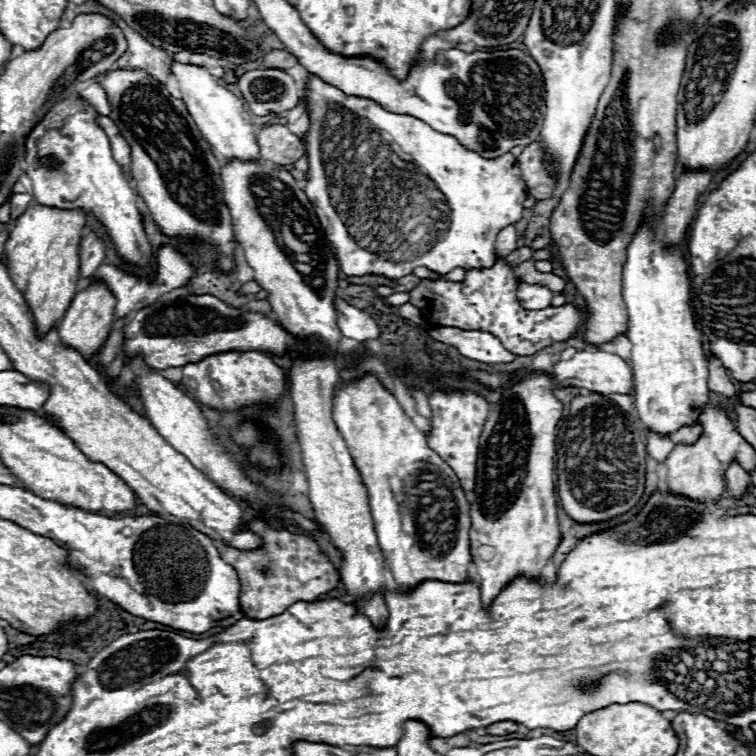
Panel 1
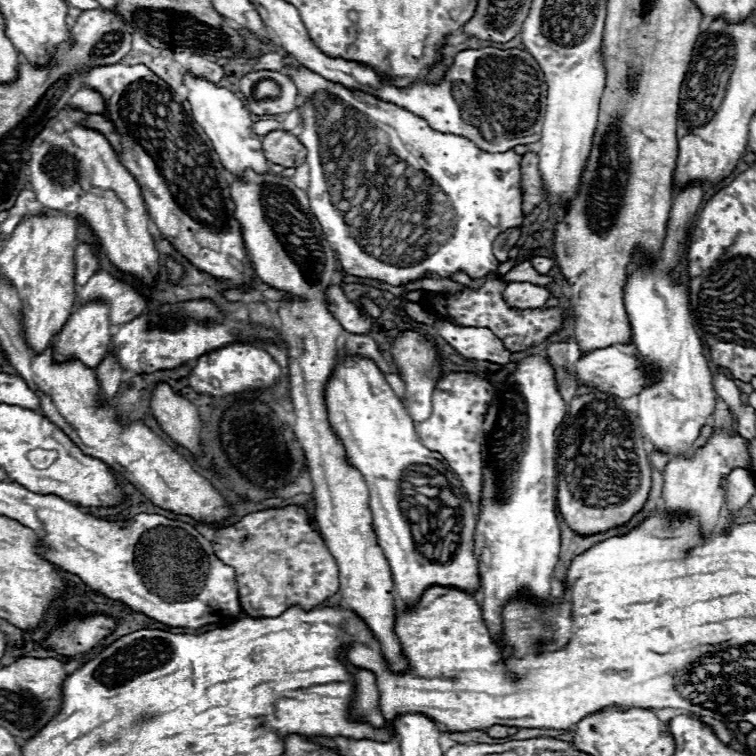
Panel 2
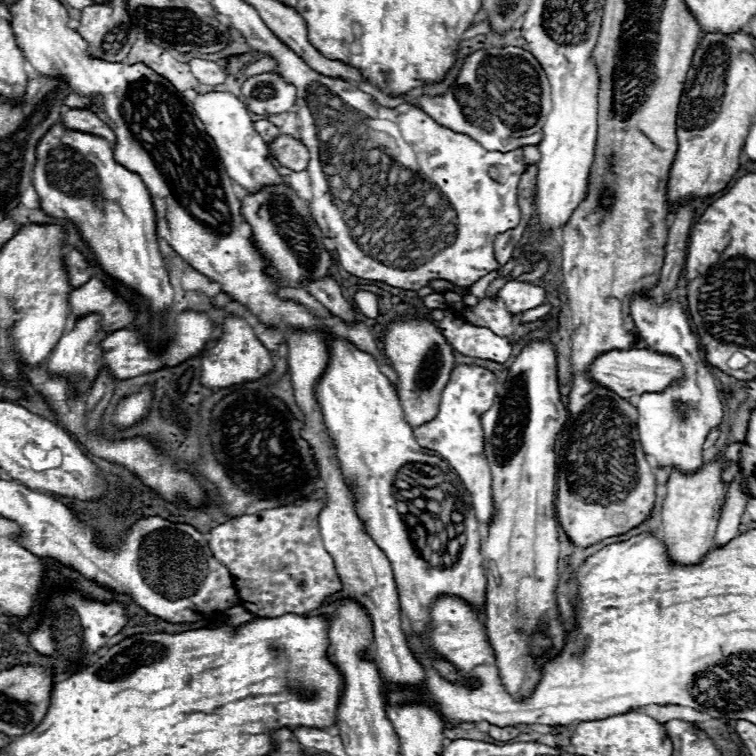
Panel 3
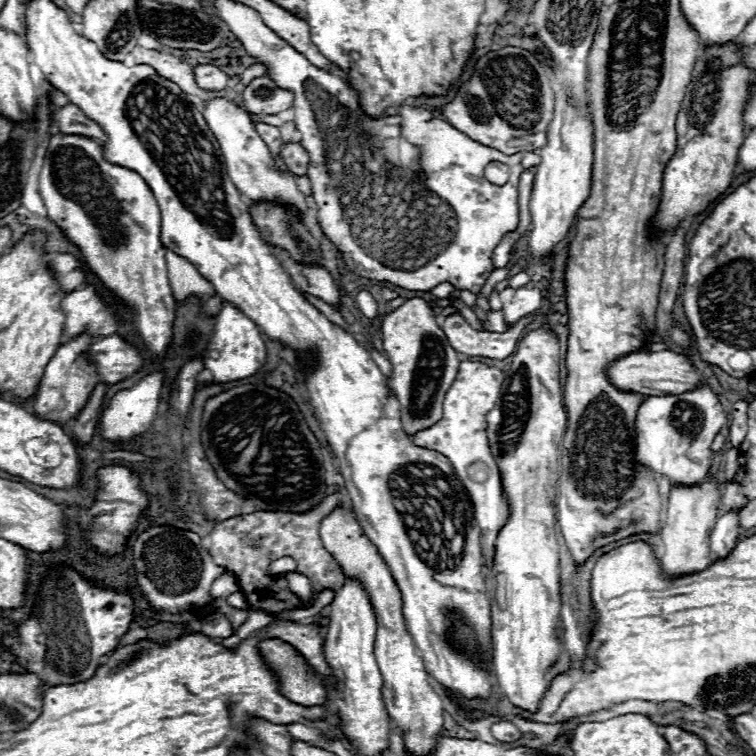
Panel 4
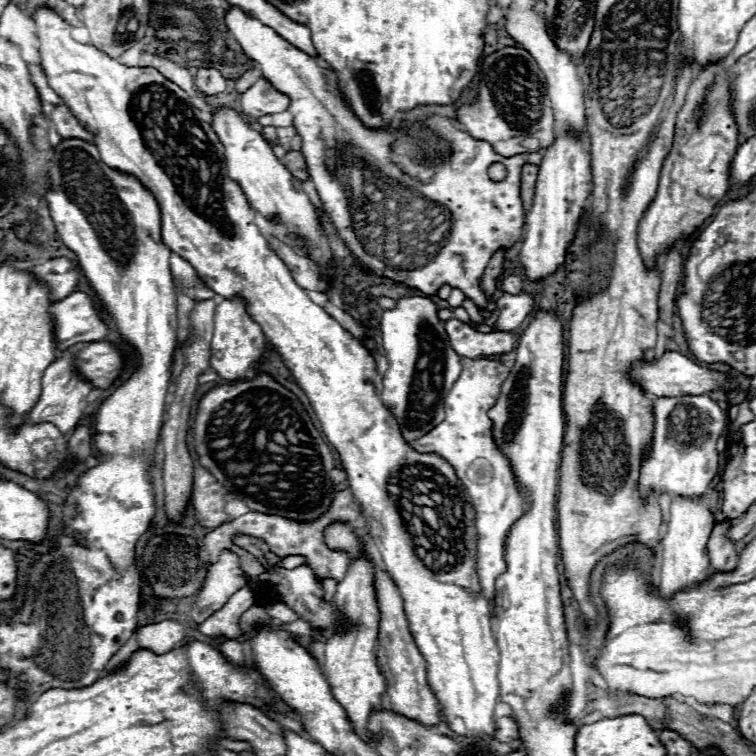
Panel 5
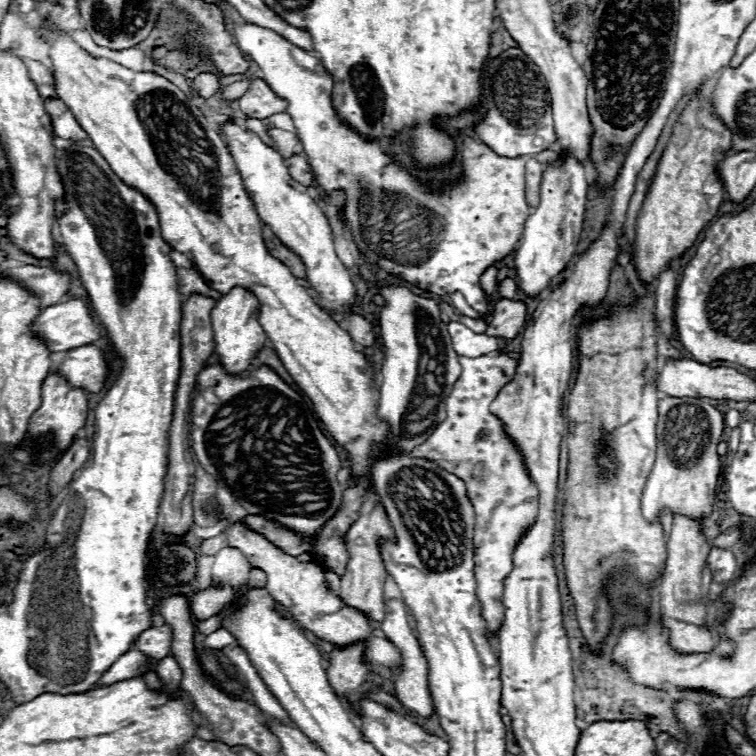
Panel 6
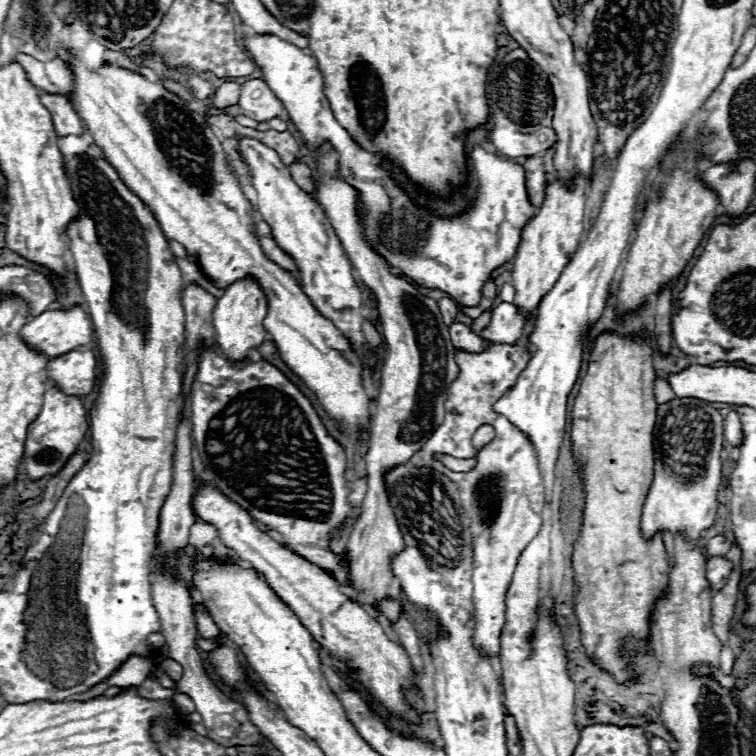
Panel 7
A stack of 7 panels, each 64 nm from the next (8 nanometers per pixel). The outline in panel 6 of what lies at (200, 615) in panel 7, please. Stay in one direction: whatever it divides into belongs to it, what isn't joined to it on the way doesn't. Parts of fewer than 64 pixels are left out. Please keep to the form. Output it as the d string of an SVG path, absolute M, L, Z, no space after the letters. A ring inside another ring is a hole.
M214 614L214 616L206 618L206 620L198 620L196 626L198 626L198 630L202 634L212 634L212 632L216 632L216 630L222 628L222 616L220 614Z

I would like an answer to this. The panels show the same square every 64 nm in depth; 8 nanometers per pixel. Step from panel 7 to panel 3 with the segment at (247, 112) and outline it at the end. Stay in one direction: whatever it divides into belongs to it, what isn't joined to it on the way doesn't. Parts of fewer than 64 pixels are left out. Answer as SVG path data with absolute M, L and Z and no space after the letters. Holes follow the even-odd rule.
M272 72L256 74L256 76L250 76L248 80L244 80L242 94L244 94L244 102L246 102L248 110L254 114L280 114L280 112L292 110L296 104L294 86L290 86L288 82L282 82L282 76L272 74ZM262 86L270 86L274 90L274 96L254 98L254 90L262 88Z

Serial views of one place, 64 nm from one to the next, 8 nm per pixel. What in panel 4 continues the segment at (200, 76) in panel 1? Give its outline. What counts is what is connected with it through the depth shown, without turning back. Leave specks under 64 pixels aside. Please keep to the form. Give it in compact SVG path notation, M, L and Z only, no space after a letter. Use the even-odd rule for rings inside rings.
M210 98L204 102L202 116L204 116L206 124L210 126L210 132L214 134L214 138L220 144L228 176L238 186L238 190L242 190L250 200L268 198L268 200L278 200L282 204L292 202L300 210L306 210L304 194L296 188L296 182L288 172L278 170L268 146L256 132L254 122L250 120L250 114L242 106L234 104L228 98Z

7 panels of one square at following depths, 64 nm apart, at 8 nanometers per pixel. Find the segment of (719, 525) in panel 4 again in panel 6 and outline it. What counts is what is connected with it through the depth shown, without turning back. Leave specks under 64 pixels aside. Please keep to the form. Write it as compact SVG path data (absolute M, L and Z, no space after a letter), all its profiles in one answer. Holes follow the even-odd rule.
M710 546L710 554L708 554L708 566L712 572L712 578L716 582L726 582L732 580L736 574L736 558L728 548L718 548L718 546Z

